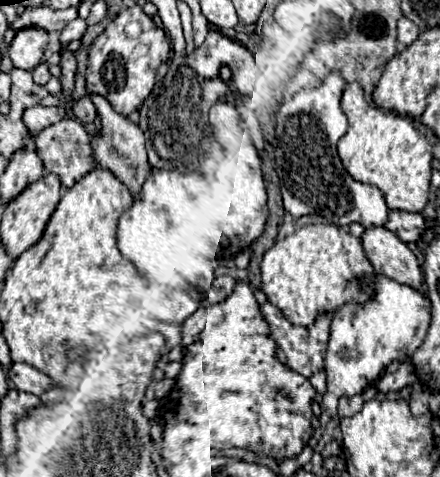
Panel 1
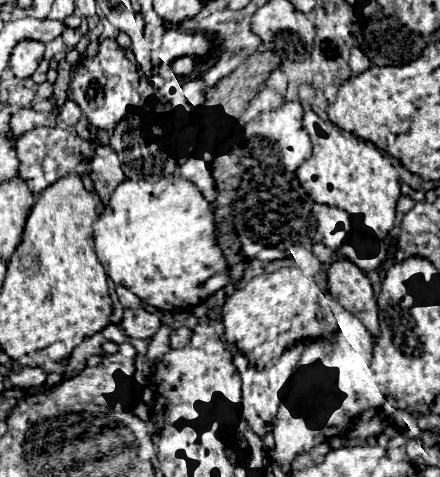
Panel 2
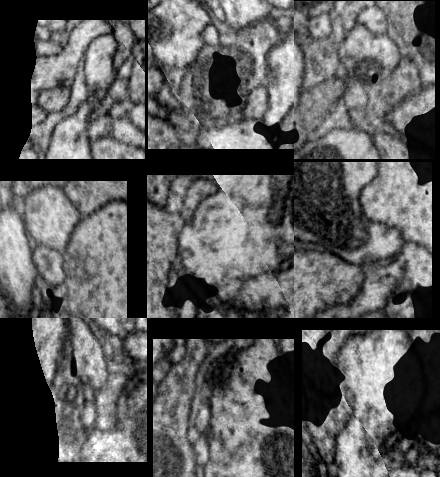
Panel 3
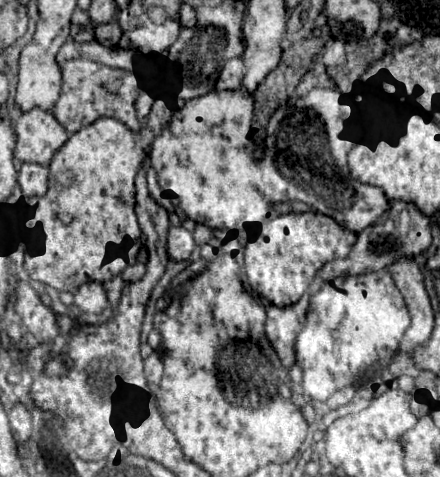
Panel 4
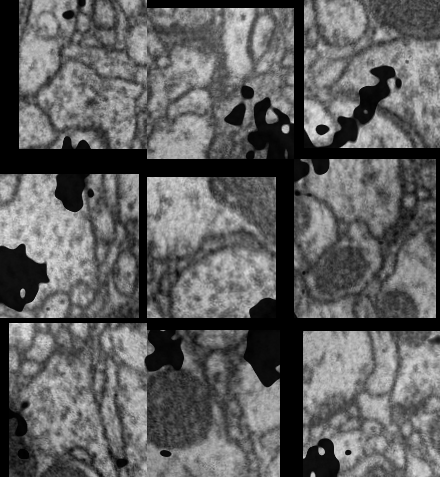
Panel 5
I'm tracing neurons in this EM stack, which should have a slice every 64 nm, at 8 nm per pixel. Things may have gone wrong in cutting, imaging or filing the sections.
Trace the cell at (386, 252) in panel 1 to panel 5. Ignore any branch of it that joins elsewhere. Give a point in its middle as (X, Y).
(386, 366)

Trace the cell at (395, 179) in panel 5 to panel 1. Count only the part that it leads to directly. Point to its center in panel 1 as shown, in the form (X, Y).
(380, 149)

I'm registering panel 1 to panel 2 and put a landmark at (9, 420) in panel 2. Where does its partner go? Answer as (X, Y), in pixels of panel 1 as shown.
(27, 436)

